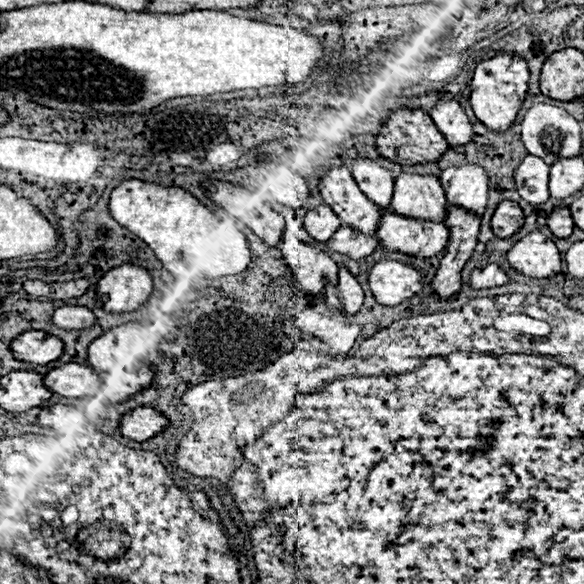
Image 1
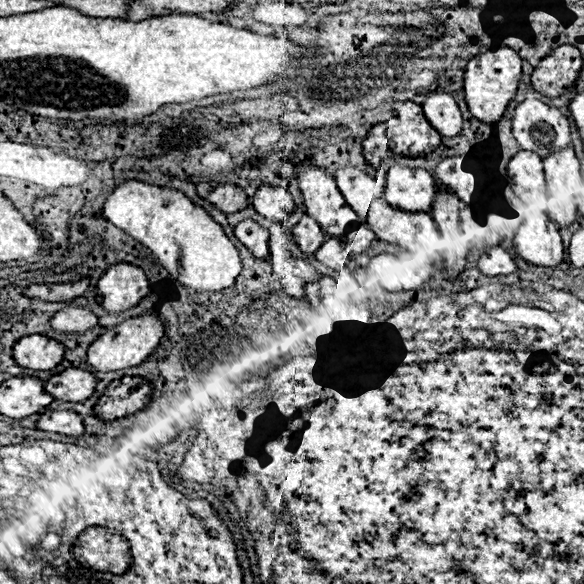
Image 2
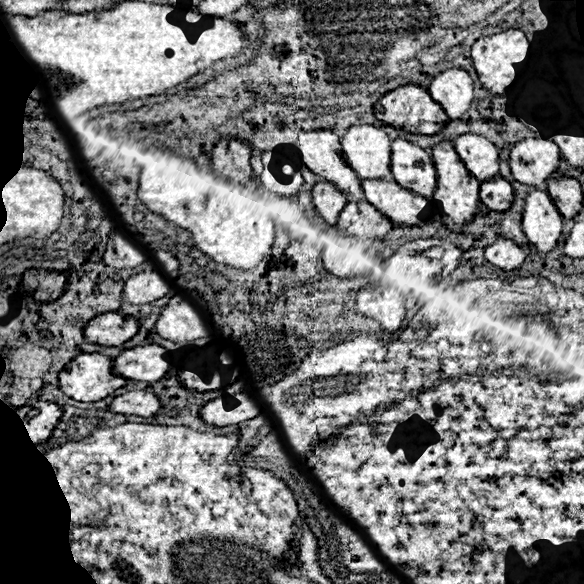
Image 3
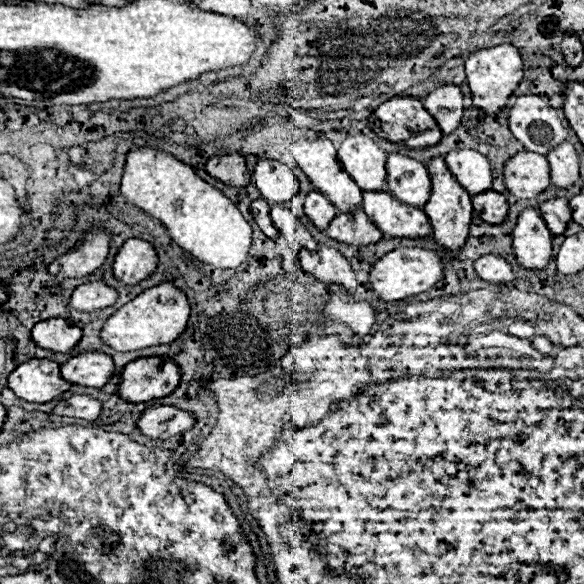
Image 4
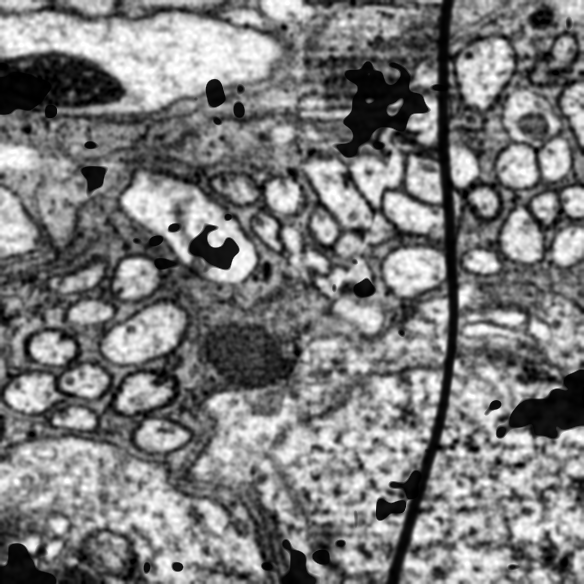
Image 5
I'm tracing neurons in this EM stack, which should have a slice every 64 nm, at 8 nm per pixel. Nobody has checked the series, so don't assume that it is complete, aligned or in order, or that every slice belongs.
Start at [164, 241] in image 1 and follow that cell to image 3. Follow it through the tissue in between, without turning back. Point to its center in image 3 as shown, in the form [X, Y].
[223, 222]

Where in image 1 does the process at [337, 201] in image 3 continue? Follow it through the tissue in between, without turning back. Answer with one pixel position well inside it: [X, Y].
[321, 222]

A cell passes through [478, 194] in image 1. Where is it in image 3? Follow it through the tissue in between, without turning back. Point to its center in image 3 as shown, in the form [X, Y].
[480, 156]

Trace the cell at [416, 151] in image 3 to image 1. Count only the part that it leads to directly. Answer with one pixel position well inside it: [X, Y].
[416, 195]

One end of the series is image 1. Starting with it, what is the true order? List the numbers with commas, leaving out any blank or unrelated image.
1, 2, 5, 4, 3

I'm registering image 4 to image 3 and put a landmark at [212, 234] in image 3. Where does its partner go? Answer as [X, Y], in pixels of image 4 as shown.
[190, 225]

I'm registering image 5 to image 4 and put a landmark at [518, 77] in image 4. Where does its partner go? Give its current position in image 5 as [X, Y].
[510, 66]

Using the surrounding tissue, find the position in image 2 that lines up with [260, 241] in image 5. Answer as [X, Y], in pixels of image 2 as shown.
[246, 243]

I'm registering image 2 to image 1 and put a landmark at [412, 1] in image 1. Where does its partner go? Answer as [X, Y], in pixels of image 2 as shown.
[407, 8]

